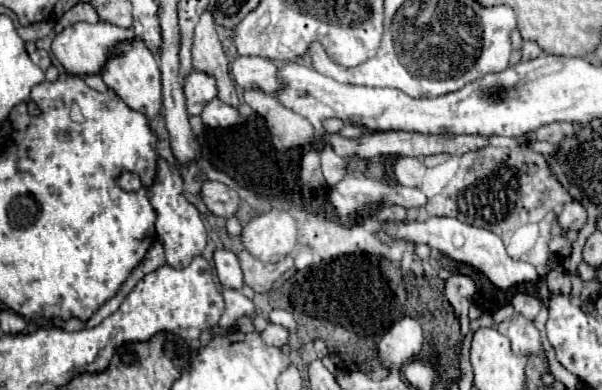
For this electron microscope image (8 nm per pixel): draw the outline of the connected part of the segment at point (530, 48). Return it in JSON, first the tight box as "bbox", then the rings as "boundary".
{"bbox":[522,42,542,60],"boundary":[[[524,42],[522,46],[522,60],[532,60],[532,58],[538,58],[542,54],[542,48],[536,44],[536,42]]]}

